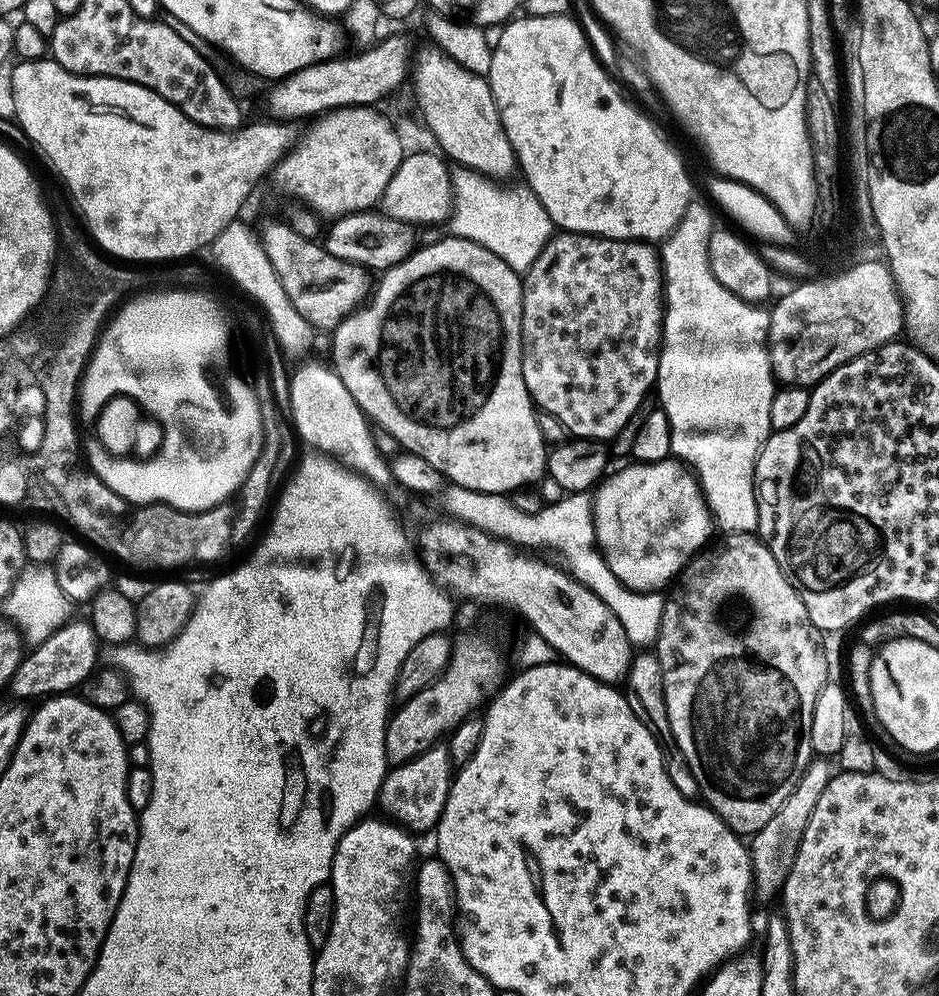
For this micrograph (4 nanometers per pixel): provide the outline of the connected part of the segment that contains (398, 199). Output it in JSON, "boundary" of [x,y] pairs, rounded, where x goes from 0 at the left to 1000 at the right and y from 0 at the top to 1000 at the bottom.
{"boundary":[[[463,152],[461,153],[443,153],[440,157],[438,154],[431,156],[430,160],[426,162],[420,179],[415,179],[409,196],[406,197],[403,204],[408,216],[444,226],[469,225],[472,221],[474,224],[478,220],[479,169],[476,169],[478,166]]]}

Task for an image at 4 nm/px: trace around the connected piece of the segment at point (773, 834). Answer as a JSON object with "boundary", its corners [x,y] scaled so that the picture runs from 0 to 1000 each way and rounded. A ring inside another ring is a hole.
{"boundary":[[[866,762],[850,789],[841,797],[841,801],[837,801],[837,805],[829,813],[829,817],[824,817],[824,821],[820,821],[820,825],[816,825],[816,829],[812,829],[812,833],[807,833],[800,840],[801,887],[799,892],[804,903],[806,900],[809,904],[822,904],[825,900],[827,903],[832,899],[839,874],[856,840],[858,825],[863,825],[863,817],[867,817],[867,809],[871,809],[871,801],[875,793],[880,793],[880,789],[887,781],[888,771],[882,767],[885,766],[881,762]]]}

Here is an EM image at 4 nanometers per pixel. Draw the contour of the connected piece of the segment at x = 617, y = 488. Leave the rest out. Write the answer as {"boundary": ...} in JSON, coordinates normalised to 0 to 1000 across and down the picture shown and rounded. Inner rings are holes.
{"boundary":[[[718,460],[691,466],[673,464],[670,467],[670,470],[665,470],[661,474],[653,473],[630,498],[635,546],[646,570],[663,587],[677,594],[698,594],[706,591],[707,586],[714,586],[737,559],[753,547],[758,526],[760,530],[760,520],[753,501],[735,502],[731,500],[733,496],[724,498],[724,484],[728,482],[724,480],[722,468],[718,468]],[[694,474],[699,474],[699,506],[694,506]]]}

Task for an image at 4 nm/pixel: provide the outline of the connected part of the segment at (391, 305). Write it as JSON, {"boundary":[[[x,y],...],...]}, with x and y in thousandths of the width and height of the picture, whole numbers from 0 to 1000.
{"boundary":[[[480,235],[474,237],[474,241],[464,241],[453,249],[452,246],[444,248],[443,252],[427,265],[422,265],[408,274],[409,279],[401,291],[399,288],[395,303],[377,312],[357,329],[354,337],[358,338],[354,341],[353,364],[356,366],[356,372],[364,380],[368,392],[373,392],[373,396],[388,416],[396,424],[398,422],[405,429],[410,430],[426,445],[425,449],[429,453],[454,460],[454,464],[458,464],[458,468],[462,468],[462,472],[466,472],[474,483],[482,482],[486,490],[499,490],[506,494],[521,496],[545,496],[570,487],[567,486],[570,482],[580,481],[586,453],[585,447],[580,445],[579,438],[575,435],[572,411],[556,380],[558,362],[558,346],[554,344],[558,294],[556,277],[543,267],[539,267],[539,263],[535,263],[530,255],[509,247],[509,243],[493,241],[490,237]]]}

